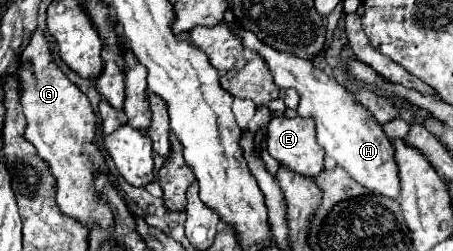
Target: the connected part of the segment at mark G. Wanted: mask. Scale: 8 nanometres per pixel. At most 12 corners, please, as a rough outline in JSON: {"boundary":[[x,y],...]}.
{"boundary":[[42,31],[20,63],[26,139],[58,181],[58,207],[112,225],[94,191],[108,171],[88,97]]}

